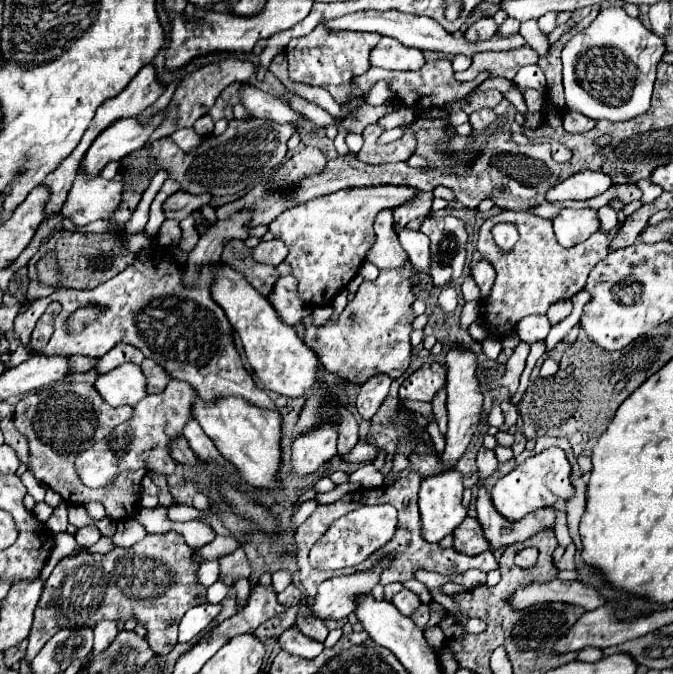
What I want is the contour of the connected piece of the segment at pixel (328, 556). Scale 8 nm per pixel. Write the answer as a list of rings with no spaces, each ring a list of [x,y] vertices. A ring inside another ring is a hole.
[[[362,506],[338,518],[326,534],[312,546],[308,560],[316,570],[338,570],[360,564],[374,550],[384,546],[396,530],[396,508],[394,506]]]

